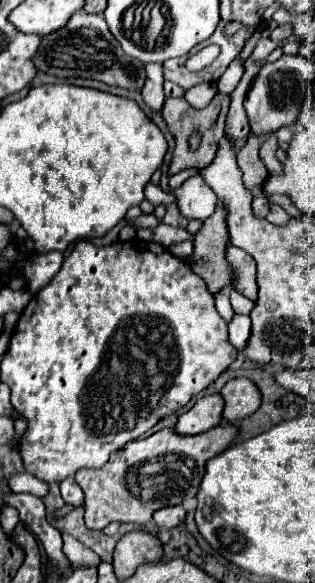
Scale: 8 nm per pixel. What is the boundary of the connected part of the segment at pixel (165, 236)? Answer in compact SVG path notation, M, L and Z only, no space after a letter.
M158 224L156 228L152 228L152 240L166 248L170 244L178 244L188 238L190 238L190 234L184 228L174 228L174 226L166 226L166 224Z

